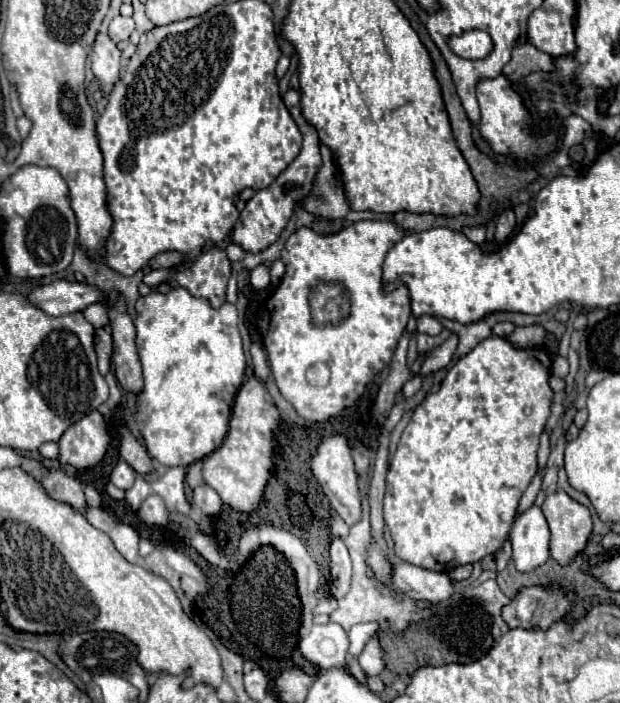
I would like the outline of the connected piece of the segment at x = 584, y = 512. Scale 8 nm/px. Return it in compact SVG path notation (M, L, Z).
M563 490L547 496L543 504L543 514L551 530L551 556L561 566L567 566L585 548L591 536L591 514L585 506L571 500Z

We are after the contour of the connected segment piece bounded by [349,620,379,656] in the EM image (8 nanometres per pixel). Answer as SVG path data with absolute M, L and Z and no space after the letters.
M373 620L373 622L367 622L367 624L357 624L349 630L349 654L351 656L357 656L361 650L363 650L363 644L369 640L369 636L379 628L379 622Z

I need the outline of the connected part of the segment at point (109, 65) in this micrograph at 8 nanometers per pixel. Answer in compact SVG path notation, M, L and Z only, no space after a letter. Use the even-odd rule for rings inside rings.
M97 32L95 44L93 44L93 56L91 56L91 68L93 74L101 82L103 94L109 94L113 84L119 78L119 62L121 62L121 50L117 44L109 38L107 32Z

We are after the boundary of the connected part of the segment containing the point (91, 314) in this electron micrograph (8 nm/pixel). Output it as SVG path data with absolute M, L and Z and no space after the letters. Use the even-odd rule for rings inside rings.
M91 304L83 310L83 316L95 326L95 328L105 328L109 326L109 308L105 304Z

